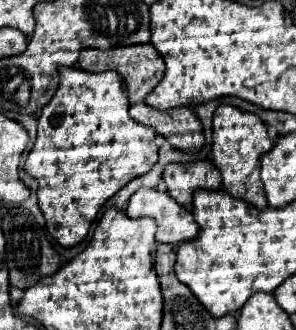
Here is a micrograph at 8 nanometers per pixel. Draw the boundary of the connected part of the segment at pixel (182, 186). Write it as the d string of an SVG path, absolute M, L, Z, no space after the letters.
M191 162L191 164L169 164L163 172L169 194L181 204L189 206L193 202L195 190L217 190L221 188L221 172L211 162Z

